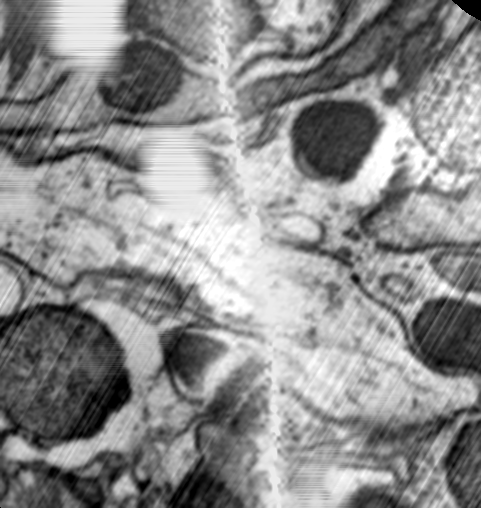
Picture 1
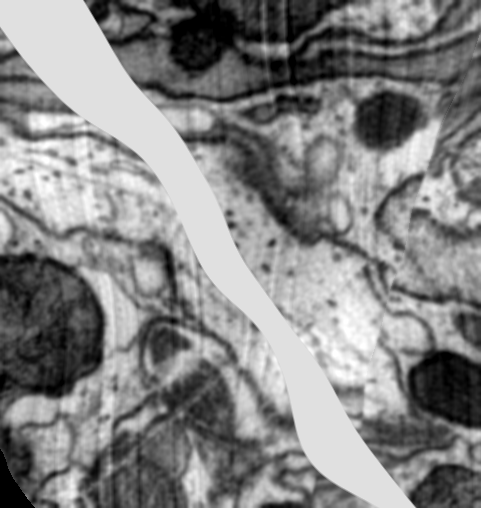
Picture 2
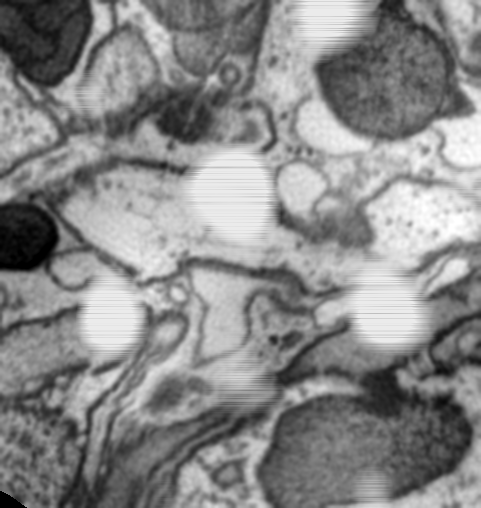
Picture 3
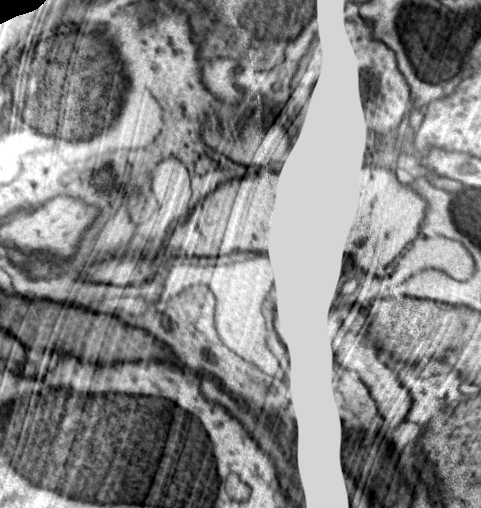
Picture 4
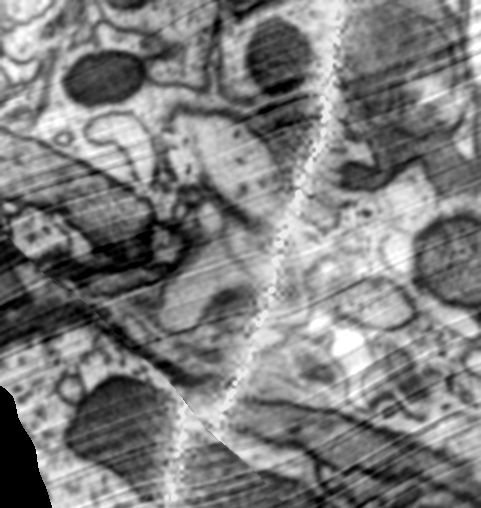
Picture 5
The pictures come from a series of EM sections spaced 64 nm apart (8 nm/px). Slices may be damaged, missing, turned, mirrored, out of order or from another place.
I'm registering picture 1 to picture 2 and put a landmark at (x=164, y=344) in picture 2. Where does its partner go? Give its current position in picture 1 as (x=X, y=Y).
(x=195, y=356)

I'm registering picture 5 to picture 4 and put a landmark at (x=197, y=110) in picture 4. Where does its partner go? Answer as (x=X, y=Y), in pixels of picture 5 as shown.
(x=360, y=203)

